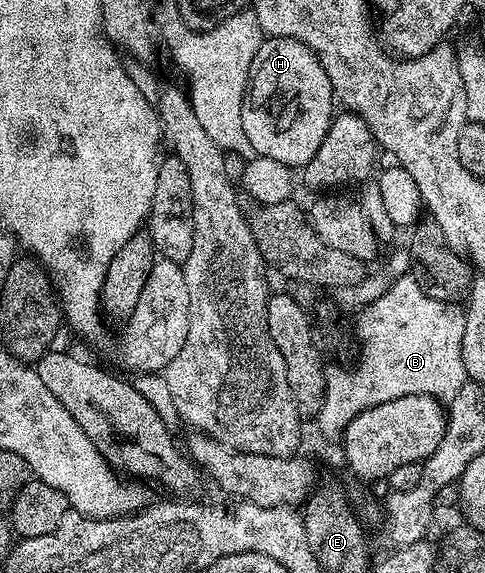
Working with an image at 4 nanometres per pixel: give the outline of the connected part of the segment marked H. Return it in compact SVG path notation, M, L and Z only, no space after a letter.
M268 37L249 67L249 85L240 113L254 155L302 168L315 156L328 132L335 97L322 64L307 45L295 39Z

